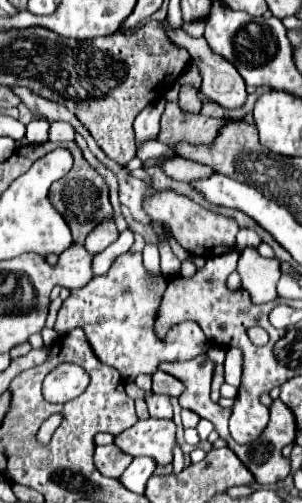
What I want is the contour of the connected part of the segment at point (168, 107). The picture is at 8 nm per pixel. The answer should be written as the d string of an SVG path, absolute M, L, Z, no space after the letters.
M177 83L169 87L165 93L165 111L161 115L161 131L157 135L157 141L161 143L177 143L177 141L189 141L193 145L209 145L213 143L217 129L221 129L223 119L209 119L203 115L193 115L187 111L181 111L177 103Z

